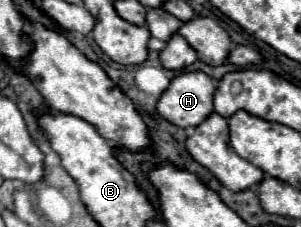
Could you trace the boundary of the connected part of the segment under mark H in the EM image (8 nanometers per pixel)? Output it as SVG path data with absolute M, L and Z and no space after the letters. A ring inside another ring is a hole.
M184 72L158 100L158 112L180 128L194 128L212 112L216 84L204 72Z

